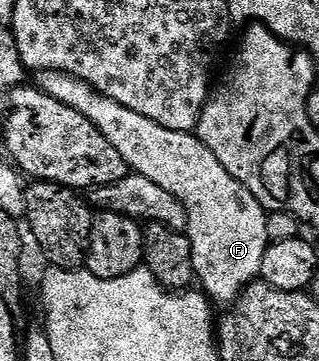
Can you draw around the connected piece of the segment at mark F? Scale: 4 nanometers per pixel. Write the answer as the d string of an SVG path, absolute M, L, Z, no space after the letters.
M39 71L36 79L38 90L68 105L68 109L84 113L84 117L88 117L88 121L92 121L92 125L96 125L96 129L100 129L104 137L108 137L112 149L116 149L116 153L124 157L127 168L133 174L148 177L148 181L160 185L160 189L172 193L172 197L176 197L176 201L184 205L188 213L188 225L184 233L190 238L192 265L197 282L202 282L201 290L215 304L237 303L239 295L259 278L260 265L264 265L264 253L272 242L268 237L268 212L260 205L260 201L256 201L249 189L240 185L240 181L236 181L236 177L232 177L232 173L228 173L228 169L224 169L224 165L216 161L216 153L212 153L212 149L208 149L208 145L204 145L197 134L164 129L164 125L156 125L156 121L148 121L148 117L140 117L140 113L124 109L124 105L112 101L112 97L104 97L84 81L63 71Z

